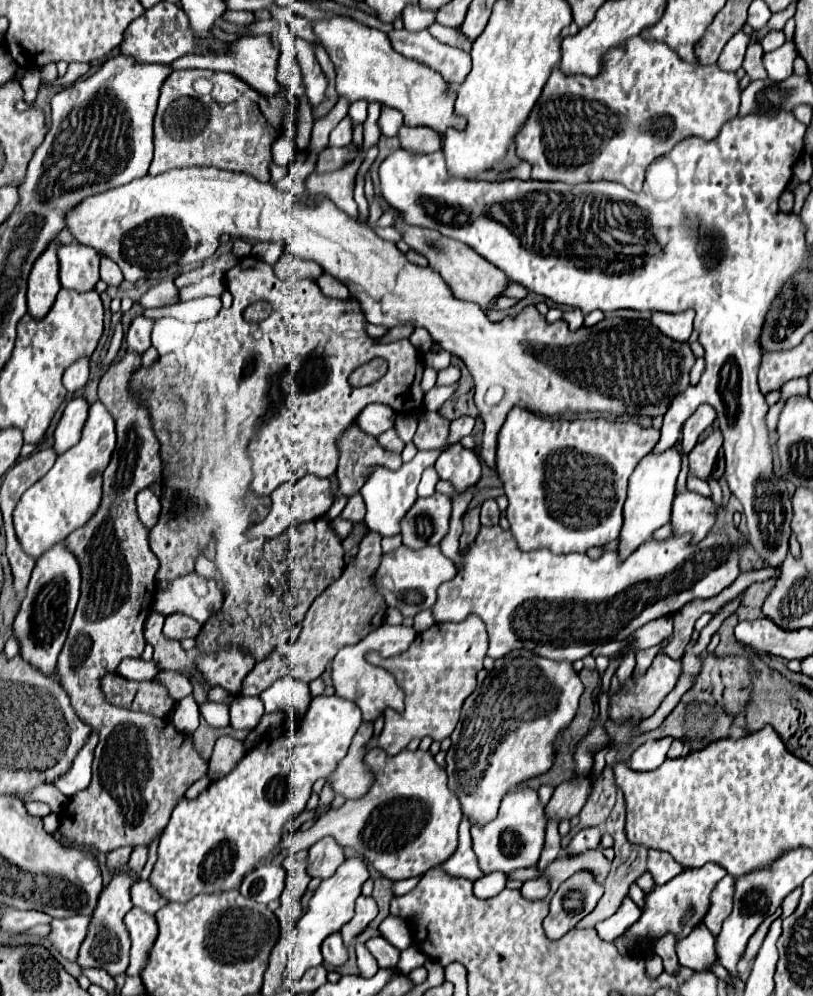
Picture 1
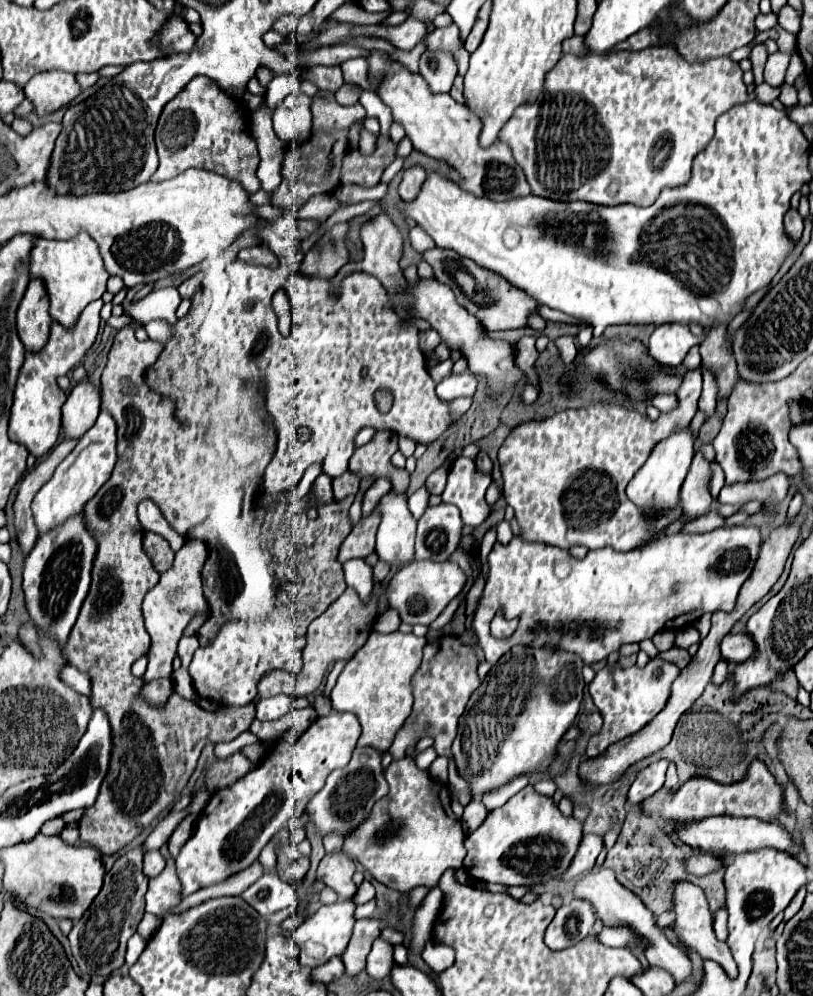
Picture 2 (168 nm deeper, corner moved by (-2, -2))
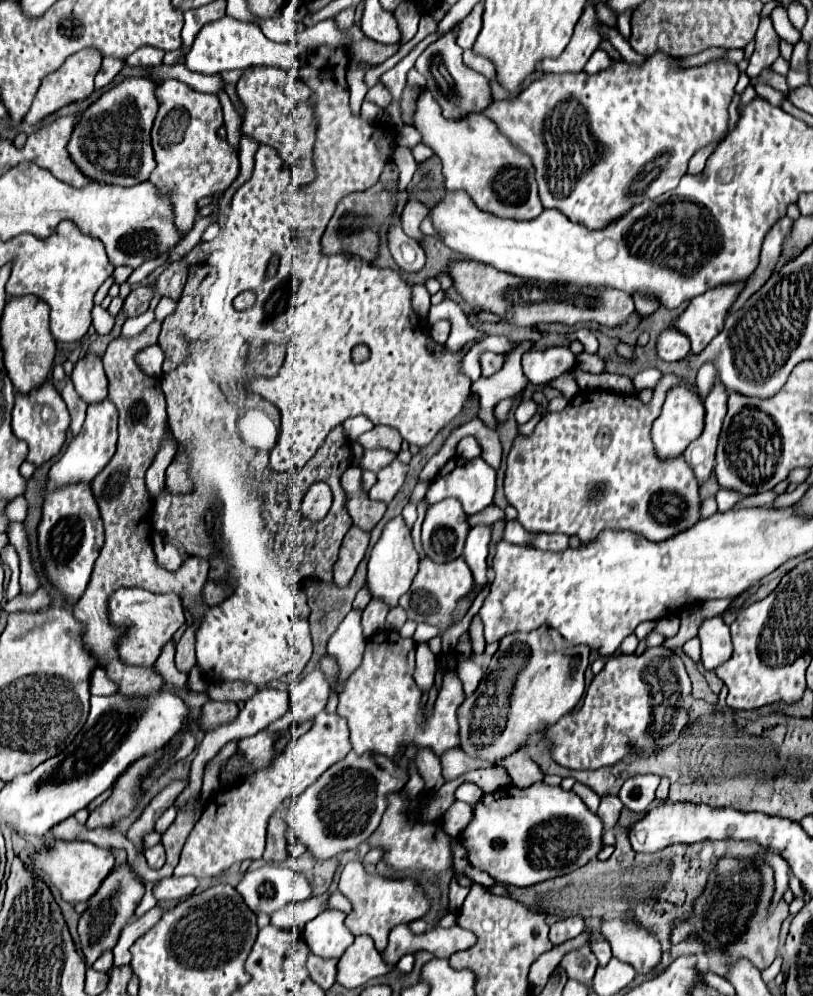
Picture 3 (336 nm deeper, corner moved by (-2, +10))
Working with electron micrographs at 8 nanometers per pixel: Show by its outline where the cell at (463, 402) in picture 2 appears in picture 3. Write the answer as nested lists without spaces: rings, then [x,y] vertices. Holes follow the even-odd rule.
[[[532,341],[521,342],[515,351],[505,359],[503,367],[495,375],[481,377],[471,385],[471,392],[477,393],[481,399],[479,418],[492,429],[497,427],[497,422],[493,416],[493,407],[499,401],[517,395],[527,385],[527,377],[523,377],[521,359],[532,345]]]

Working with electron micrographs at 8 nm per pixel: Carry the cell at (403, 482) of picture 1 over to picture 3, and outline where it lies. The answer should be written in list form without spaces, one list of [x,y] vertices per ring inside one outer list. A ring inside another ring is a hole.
[[[393,517],[387,521],[387,525],[383,527],[383,533],[379,537],[379,541],[375,543],[371,557],[369,557],[369,573],[367,573],[367,583],[371,589],[373,597],[383,597],[383,601],[389,607],[395,607],[399,597],[403,593],[407,593],[407,589],[411,587],[411,581],[417,573],[417,565],[419,565],[419,553],[413,545],[413,537],[411,537],[411,529],[407,527],[403,517]]]

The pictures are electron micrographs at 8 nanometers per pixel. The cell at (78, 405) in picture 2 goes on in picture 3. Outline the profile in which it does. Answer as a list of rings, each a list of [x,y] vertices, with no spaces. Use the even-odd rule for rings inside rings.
[[[85,355],[81,361],[77,361],[71,373],[71,381],[79,397],[83,397],[87,403],[99,403],[107,397],[107,377],[101,365],[101,357],[97,355]]]

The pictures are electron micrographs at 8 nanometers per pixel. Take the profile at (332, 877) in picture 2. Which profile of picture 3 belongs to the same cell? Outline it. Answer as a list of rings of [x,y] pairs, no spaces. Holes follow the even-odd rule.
[[[351,861],[343,867],[339,877],[339,891],[353,903],[353,911],[347,915],[345,925],[353,931],[353,935],[371,935],[379,951],[387,945],[387,935],[395,925],[421,919],[429,909],[429,899],[415,881],[367,875],[361,861]]]

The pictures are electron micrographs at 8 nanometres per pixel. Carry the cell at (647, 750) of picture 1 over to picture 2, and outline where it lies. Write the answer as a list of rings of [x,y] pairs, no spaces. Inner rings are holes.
[[[657,761],[647,769],[643,769],[627,793],[627,803],[641,805],[645,799],[655,795],[665,783],[665,773],[667,773],[667,761]]]

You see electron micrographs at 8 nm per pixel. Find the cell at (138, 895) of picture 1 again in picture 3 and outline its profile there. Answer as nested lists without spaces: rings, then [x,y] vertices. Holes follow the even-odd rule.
[[[165,877],[161,879],[155,887],[153,893],[157,901],[171,901],[171,899],[181,899],[185,895],[191,895],[197,889],[197,879],[195,877]]]

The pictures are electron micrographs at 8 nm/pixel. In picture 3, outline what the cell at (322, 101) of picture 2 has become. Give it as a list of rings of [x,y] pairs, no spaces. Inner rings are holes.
[[[377,83],[370,88],[365,98],[378,104],[383,110],[390,105],[392,99],[389,90],[382,83]]]

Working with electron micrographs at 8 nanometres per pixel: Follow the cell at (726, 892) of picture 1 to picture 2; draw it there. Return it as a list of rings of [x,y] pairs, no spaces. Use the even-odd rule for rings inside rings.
[[[721,909],[715,917],[715,923],[713,923],[713,929],[715,929],[715,935],[719,941],[727,941],[727,911]]]

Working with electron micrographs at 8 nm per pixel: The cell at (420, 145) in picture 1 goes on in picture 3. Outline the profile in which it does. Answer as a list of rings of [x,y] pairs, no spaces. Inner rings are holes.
[[[409,199],[409,201],[405,203],[403,213],[401,213],[401,223],[403,223],[403,231],[405,231],[409,237],[421,241],[423,233],[421,233],[421,229],[419,229],[419,223],[425,219],[427,211],[429,211],[429,209],[427,209],[421,201]]]

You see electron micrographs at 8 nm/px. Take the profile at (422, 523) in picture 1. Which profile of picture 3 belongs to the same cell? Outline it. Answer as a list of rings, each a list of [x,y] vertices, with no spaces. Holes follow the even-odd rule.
[[[447,499],[431,505],[427,509],[421,531],[425,555],[437,563],[461,557],[467,531],[469,531],[467,515],[463,513],[459,501]]]

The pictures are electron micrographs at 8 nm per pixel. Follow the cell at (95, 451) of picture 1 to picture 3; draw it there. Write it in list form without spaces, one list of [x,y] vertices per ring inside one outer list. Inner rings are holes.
[[[109,399],[89,405],[87,419],[83,423],[81,433],[69,441],[65,453],[61,453],[57,463],[49,469],[49,483],[53,483],[55,489],[75,485],[75,483],[89,485],[101,473],[101,469],[111,461],[111,457],[115,453],[115,443],[117,443],[117,409],[115,409],[115,405],[111,405]]]

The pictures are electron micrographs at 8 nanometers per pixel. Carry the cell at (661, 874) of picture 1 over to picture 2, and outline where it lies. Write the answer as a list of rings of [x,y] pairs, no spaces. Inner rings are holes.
[[[681,881],[681,883],[675,883],[675,901],[673,903],[675,903],[675,913],[677,913],[675,931],[681,937],[681,941],[691,945],[703,959],[711,959],[711,961],[719,963],[725,969],[725,973],[731,979],[735,979],[737,977],[737,965],[733,961],[729,945],[727,943],[719,943],[715,933],[713,933],[713,919],[711,919],[711,913],[709,913],[709,905],[707,905],[705,893],[697,885]]]

